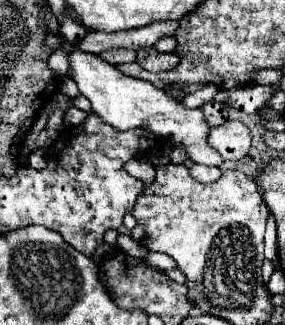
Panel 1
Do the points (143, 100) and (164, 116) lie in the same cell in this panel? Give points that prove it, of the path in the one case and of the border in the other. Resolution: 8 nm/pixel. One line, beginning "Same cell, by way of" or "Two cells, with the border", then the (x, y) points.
Same cell, by way of (168, 114)

